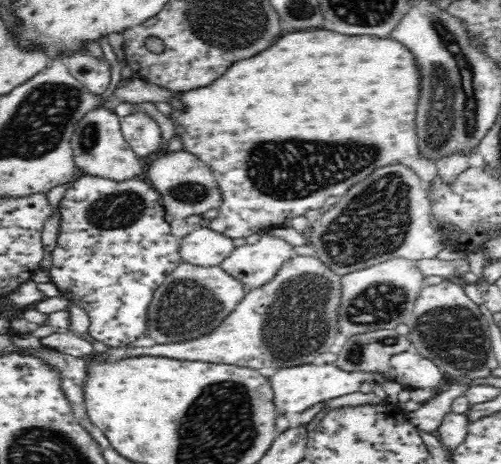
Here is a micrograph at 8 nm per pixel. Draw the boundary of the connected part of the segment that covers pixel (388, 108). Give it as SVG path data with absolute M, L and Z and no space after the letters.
M312 30L312 32L292 32L282 36L276 44L272 44L268 50L260 52L258 56L246 58L242 62L236 62L228 74L218 78L212 86L206 86L204 90L188 90L188 94L180 94L180 102L184 104L184 110L176 110L168 119L176 123L175 136L180 136L181 148L190 151L199 160L202 160L212 170L215 176L223 201L219 206L217 218L209 221L208 227L222 236L233 239L246 239L252 234L262 234L265 230L287 226L289 220L306 214L308 210L325 209L325 200L328 196L342 197L356 182L366 178L370 172L374 172L386 164L406 164L421 178L424 185L429 185L432 178L438 174L438 164L434 159L425 157L419 152L418 138L414 134L414 118L416 118L416 102L418 102L418 90L420 90L420 74L414 64L414 56L408 48L404 48L400 42L390 38L370 38L370 36L344 36L330 30Z

